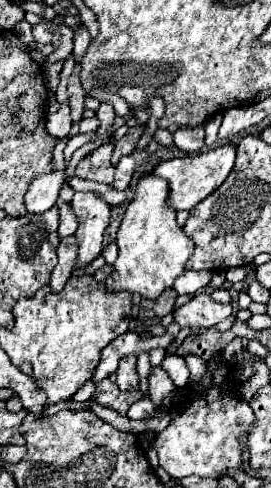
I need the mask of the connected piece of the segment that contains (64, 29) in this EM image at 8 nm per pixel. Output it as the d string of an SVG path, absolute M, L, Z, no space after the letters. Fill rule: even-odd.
M44 19L41 23L33 25L33 37L39 45L43 45L43 43L55 45L55 53L47 57L45 65L51 65L55 61L65 61L71 55L73 31L64 23L54 24L52 21Z

